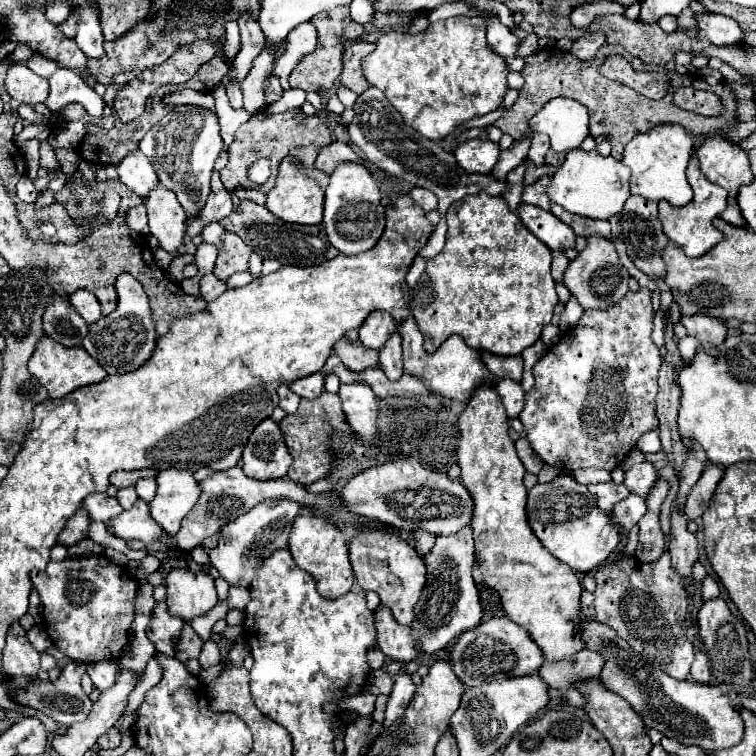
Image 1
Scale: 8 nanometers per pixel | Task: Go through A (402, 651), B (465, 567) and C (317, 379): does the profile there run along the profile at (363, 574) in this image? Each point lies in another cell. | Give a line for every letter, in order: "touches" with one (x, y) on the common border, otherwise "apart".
A: touches (393, 615)
B: touches (421, 590)
C: apart

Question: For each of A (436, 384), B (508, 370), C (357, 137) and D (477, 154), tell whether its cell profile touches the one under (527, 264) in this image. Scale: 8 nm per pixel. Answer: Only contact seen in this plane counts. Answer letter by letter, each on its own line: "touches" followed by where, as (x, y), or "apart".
A: touches (442, 341)
B: touches (499, 354)
C: touches (446, 220)
D: apart

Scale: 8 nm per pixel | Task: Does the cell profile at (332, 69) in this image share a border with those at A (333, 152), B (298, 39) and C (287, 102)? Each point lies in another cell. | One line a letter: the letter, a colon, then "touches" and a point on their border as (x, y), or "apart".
A: apart
B: touches (310, 51)
C: touches (299, 88)

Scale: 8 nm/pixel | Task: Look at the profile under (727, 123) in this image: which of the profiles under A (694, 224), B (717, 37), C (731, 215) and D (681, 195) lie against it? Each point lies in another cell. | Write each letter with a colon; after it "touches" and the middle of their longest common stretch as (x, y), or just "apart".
A: apart
B: apart
C: touches (710, 135)
D: touches (654, 127)

